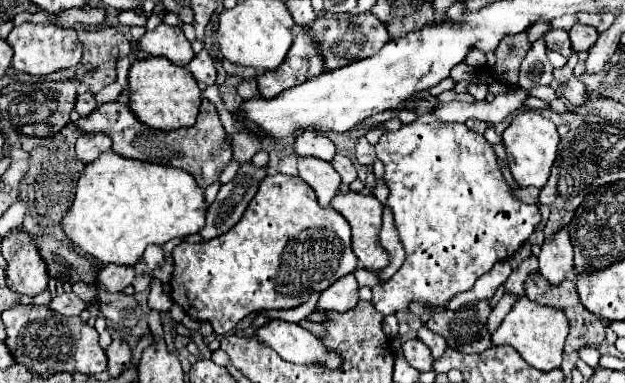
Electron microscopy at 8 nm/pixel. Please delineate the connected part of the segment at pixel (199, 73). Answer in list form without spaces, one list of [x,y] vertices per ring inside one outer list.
[[[201,51],[201,53],[187,65],[187,69],[191,71],[191,75],[195,77],[195,81],[199,83],[201,89],[205,89],[205,87],[209,87],[209,85],[215,83],[215,75],[217,75],[217,73],[215,73],[213,61],[211,61],[211,57],[209,57],[207,51]]]

